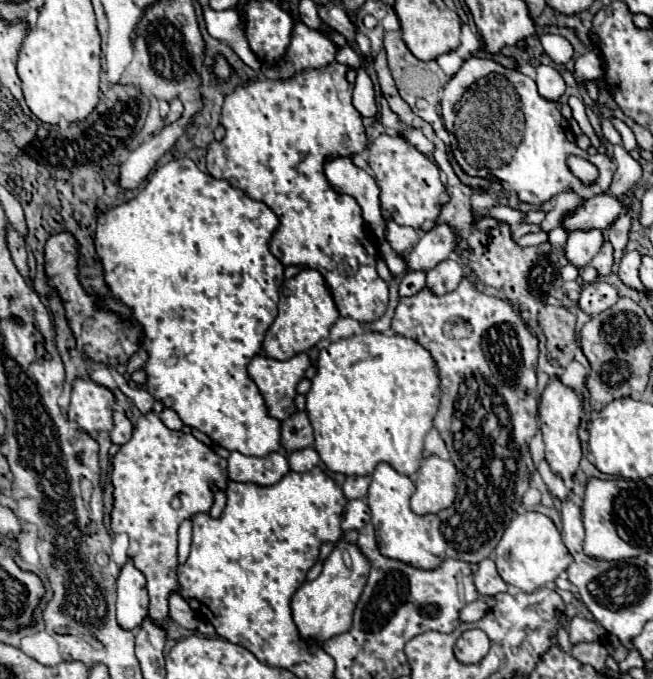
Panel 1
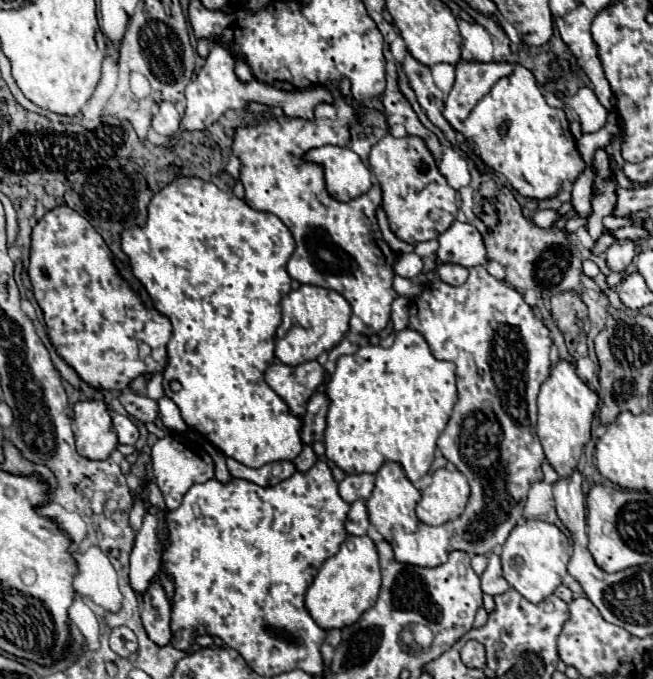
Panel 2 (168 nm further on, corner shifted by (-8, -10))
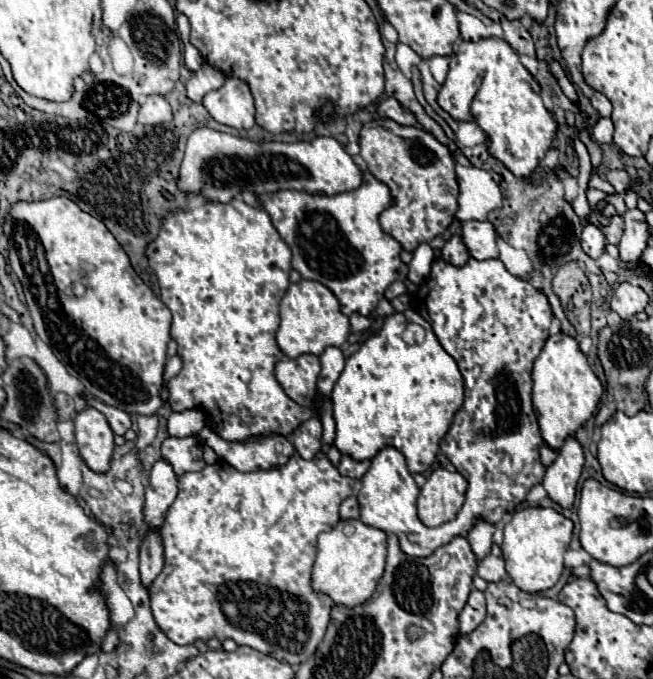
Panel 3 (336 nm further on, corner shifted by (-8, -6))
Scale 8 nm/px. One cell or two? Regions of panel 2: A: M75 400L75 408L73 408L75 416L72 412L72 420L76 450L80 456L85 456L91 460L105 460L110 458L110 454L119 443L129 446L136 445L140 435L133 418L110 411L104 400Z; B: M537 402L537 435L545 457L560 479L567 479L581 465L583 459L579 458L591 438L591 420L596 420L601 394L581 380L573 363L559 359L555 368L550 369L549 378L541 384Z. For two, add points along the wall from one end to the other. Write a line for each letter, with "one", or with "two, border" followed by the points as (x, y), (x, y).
A: two, border (111, 411), (112, 427), (119, 442)
B: one

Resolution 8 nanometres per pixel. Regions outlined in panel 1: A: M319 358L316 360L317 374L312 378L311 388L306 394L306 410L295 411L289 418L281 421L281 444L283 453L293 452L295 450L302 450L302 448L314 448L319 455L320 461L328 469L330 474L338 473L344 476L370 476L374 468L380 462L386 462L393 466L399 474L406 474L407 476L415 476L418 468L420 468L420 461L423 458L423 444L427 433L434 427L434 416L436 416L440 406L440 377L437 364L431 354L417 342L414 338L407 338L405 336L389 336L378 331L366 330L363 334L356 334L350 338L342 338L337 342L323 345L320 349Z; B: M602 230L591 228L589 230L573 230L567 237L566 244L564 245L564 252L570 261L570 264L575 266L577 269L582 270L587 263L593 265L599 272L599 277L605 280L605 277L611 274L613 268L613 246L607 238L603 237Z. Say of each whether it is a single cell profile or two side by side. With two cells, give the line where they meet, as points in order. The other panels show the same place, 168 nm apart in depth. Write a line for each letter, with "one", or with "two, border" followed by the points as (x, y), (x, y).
A: two, border (306, 410), (313, 430), (312, 446)
B: two, border (606, 238), (598, 250), (590, 262)

